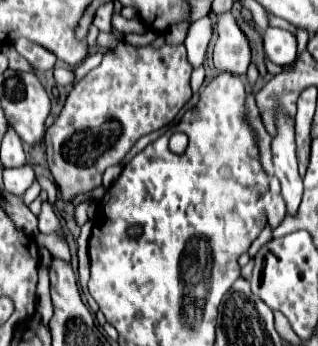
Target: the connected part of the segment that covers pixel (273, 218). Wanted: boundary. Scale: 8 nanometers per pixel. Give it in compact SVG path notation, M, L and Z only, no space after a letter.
M275 176L271 178L270 195L272 195L272 199L270 199L268 207L266 207L266 217L268 217L268 223L272 227L276 227L286 215L286 204L282 199L280 183Z

